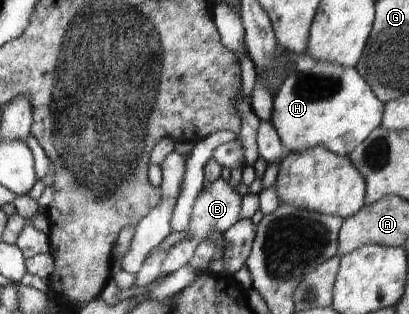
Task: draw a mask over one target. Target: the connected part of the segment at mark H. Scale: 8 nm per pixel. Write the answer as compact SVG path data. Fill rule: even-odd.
M307 54L295 57L291 73L279 86L273 103L270 123L279 140L291 152L305 152L308 148L323 147L334 154L350 155L370 134L381 126L385 104L374 94L369 83L355 67L342 67L337 63L318 61Z

